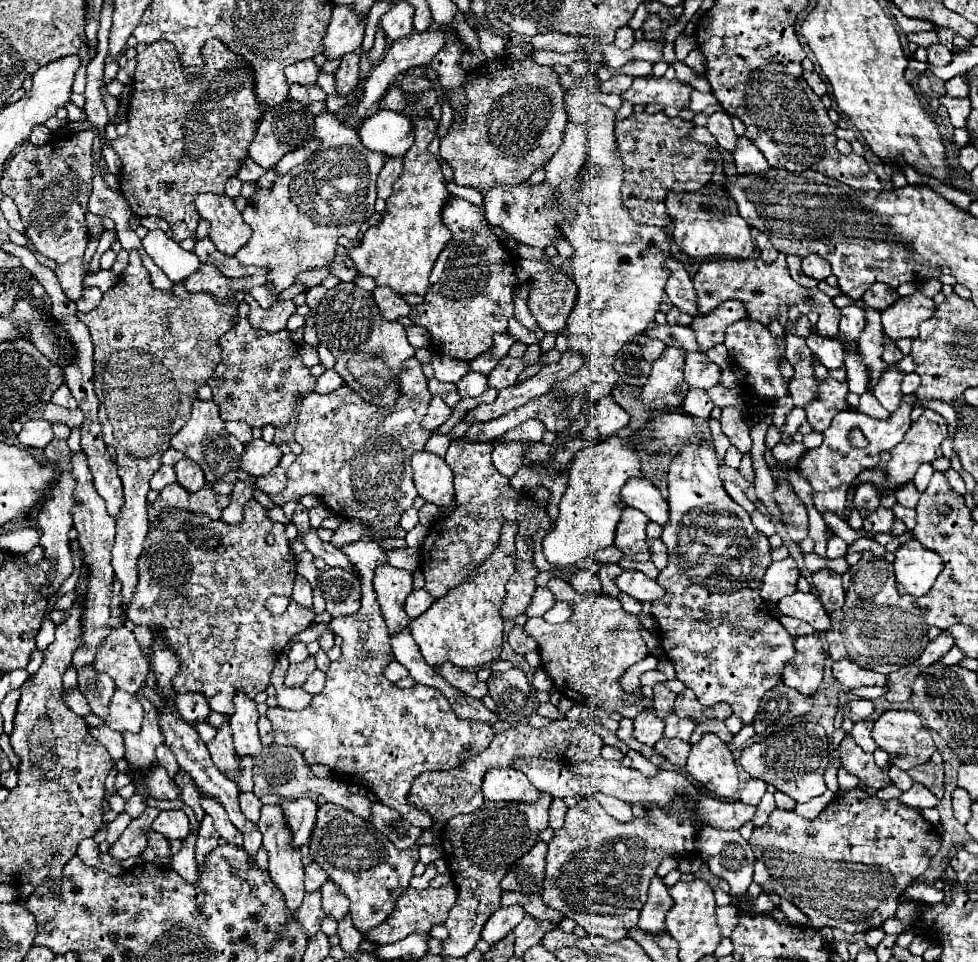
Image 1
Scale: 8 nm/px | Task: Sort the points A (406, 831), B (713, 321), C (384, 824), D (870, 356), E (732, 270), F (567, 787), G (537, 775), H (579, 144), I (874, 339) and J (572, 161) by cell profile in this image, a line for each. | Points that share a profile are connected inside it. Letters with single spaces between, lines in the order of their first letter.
A C
B
D I
E
F G
H J

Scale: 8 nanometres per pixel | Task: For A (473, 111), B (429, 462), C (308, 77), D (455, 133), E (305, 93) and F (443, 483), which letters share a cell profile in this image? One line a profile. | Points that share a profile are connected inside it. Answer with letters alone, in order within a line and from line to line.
A D
B F
C
E

